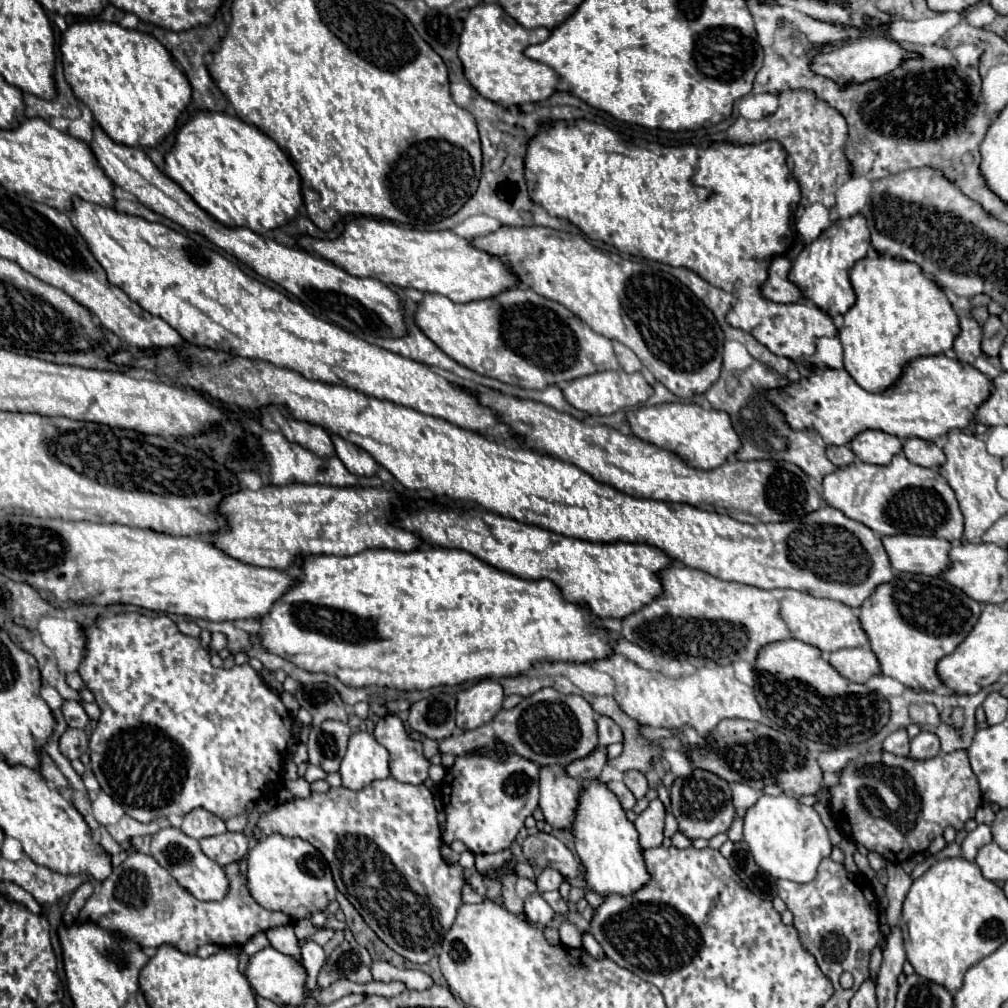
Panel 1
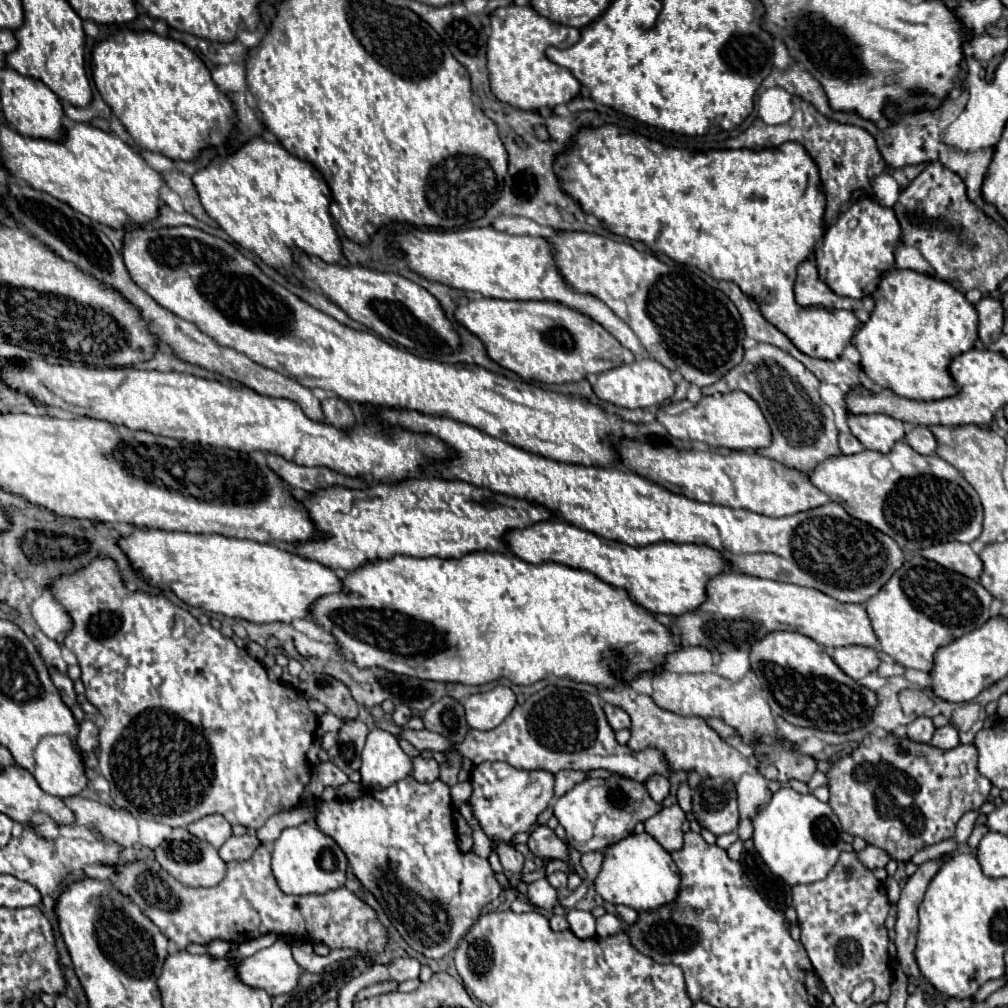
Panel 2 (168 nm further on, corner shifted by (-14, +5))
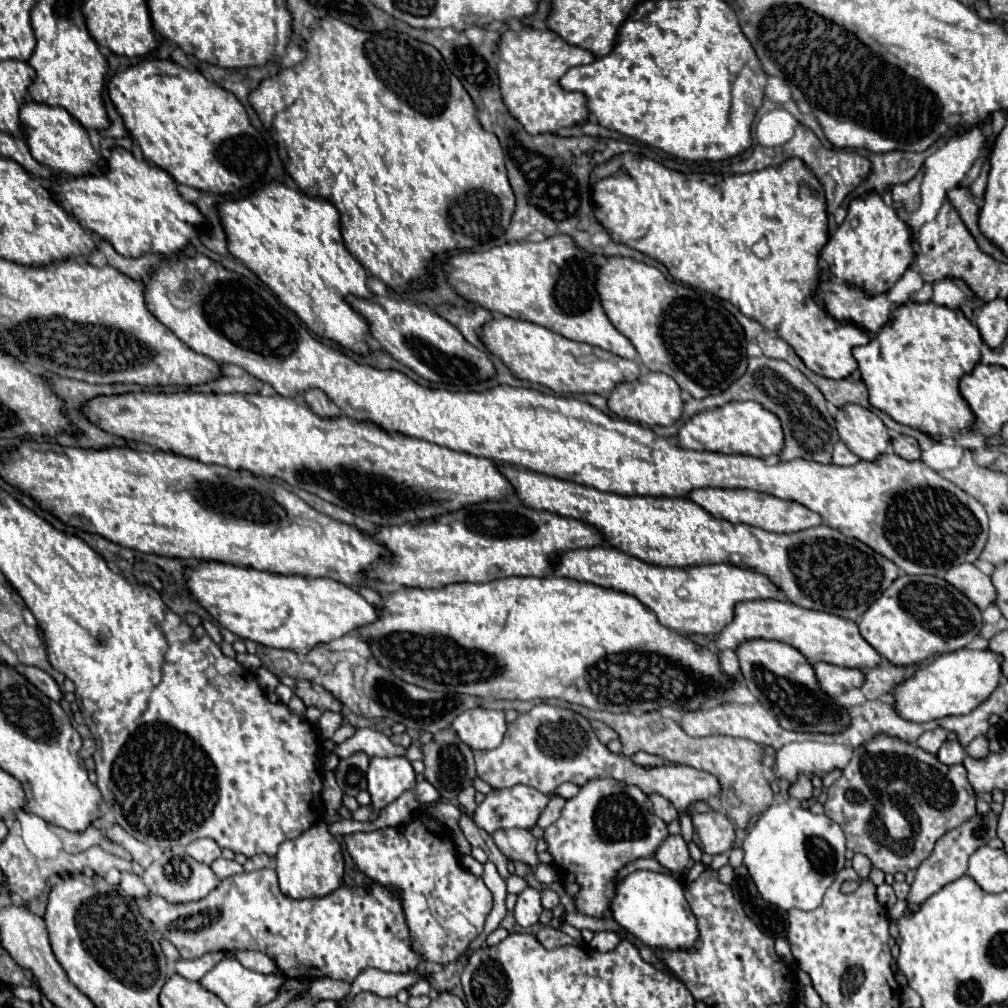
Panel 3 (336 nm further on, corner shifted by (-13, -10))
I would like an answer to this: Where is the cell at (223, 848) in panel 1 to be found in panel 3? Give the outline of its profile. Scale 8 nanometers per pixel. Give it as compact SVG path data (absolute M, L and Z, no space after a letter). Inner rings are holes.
M225 858L215 860L215 862L211 864L211 868L213 868L213 872L217 874L217 878L221 878L221 880L245 872L245 868L243 868L239 862L235 862L235 860L225 860Z

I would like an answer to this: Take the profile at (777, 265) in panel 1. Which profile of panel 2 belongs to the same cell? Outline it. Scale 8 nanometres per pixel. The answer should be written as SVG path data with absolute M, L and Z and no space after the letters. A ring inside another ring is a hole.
M804 261L798 267L798 277L794 285L796 301L800 305L820 305L828 309L848 309L856 311L862 307L860 299L850 299L850 297L840 297L836 295L820 277L814 261Z

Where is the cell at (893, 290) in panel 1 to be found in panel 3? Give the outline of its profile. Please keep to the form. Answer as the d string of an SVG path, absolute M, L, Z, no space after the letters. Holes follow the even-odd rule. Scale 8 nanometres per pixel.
M905 302L891 312L887 324L877 332L875 338L869 340L869 344L853 348L853 356L869 390L871 406L887 412L893 420L921 432L957 436L961 432L969 432L973 424L973 412L959 392L959 380L979 362L981 346L983 340L977 326L959 310L951 310L935 302Z

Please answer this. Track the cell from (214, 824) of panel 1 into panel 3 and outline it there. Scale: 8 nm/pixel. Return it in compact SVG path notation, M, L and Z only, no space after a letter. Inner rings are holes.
M199 838L187 846L187 854L193 856L197 862L211 864L213 860L221 858L221 848L211 838Z

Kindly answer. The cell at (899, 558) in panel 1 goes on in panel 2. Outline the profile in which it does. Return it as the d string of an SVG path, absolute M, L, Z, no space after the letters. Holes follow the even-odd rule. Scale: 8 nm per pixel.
M950 541L950 543L940 543L928 549L920 551L922 557L936 561L944 565L946 569L952 569L956 573L962 573L970 579L980 579L980 573L984 571L984 565L980 557L972 551L970 545L960 543L960 541Z

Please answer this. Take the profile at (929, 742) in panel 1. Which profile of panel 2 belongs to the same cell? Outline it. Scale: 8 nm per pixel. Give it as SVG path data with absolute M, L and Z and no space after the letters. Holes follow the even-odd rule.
M946 725L946 727L940 727L936 729L932 741L930 741L934 747L938 749L954 749L960 745L960 739L958 739L958 731L954 725Z

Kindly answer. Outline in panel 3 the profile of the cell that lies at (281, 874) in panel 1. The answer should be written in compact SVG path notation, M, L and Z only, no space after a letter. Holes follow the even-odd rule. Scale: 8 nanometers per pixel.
M317 822L307 832L303 832L299 838L283 842L275 856L279 888L285 896L293 900L321 898L321 896L335 892L343 882L344 866L341 844L335 836L329 834L325 822Z

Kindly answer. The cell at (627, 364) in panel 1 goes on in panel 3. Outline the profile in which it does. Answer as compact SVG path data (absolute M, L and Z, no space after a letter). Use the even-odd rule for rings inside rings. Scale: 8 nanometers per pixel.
M553 236L543 242L503 244L503 246L485 250L485 252L459 252L459 254L447 258L447 262L443 264L443 272L447 276L447 282L453 286L453 290L459 296L483 306L489 312L497 312L497 314L503 314L509 318L541 324L553 332L559 332L561 336L569 338L569 340L599 346L599 348L609 350L627 360L637 358L635 346L609 322L609 318L605 316L605 312L599 304L597 292L595 292L597 264L591 260L591 256L585 250L579 250L569 236Z

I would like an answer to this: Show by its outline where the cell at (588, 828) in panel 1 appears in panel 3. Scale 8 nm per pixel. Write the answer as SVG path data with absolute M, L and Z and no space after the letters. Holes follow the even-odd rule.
M649 870L627 874L615 888L611 912L621 928L653 948L691 948L697 940L697 920L683 896L683 884L671 874Z

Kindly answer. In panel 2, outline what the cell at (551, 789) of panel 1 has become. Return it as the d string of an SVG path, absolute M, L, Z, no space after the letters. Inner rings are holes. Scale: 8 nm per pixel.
M610 775L606 779L584 779L564 797L554 801L554 815L566 829L566 843L580 853L608 849L608 845L626 837L638 823L644 823L660 809L662 805L648 797L644 783L622 775Z

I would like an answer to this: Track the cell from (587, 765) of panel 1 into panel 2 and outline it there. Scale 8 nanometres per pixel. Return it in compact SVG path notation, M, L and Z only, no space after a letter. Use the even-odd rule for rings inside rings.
M560 771L554 773L554 799L560 799L564 793L568 793L568 789L572 789L576 783L584 781L586 773L584 771Z

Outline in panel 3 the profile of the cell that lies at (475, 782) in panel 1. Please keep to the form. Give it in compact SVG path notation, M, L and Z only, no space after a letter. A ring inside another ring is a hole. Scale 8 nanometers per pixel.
M521 784L501 790L493 788L479 804L473 820L489 834L501 828L531 830L537 824L543 808L547 806L547 800L547 794Z

